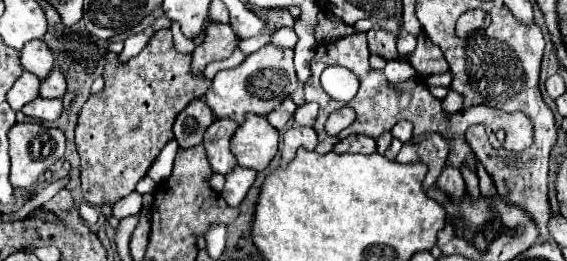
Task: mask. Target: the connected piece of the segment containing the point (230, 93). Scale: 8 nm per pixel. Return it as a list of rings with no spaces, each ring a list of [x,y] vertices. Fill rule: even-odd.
[[[266,45],[260,51],[248,55],[244,59],[244,63],[240,63],[238,67],[218,71],[216,77],[212,79],[210,89],[204,95],[208,107],[214,111],[214,115],[218,119],[230,117],[238,125],[242,125],[242,121],[246,119],[248,113],[268,115],[284,99],[288,99],[294,93],[294,89],[298,87],[292,55],[294,55],[292,49],[282,51],[282,49],[272,49],[270,45]]]

